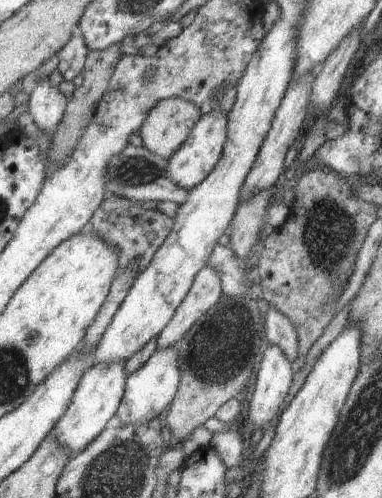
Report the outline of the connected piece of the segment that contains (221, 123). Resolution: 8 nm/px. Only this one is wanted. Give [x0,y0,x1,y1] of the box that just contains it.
[167,112,227,189]

